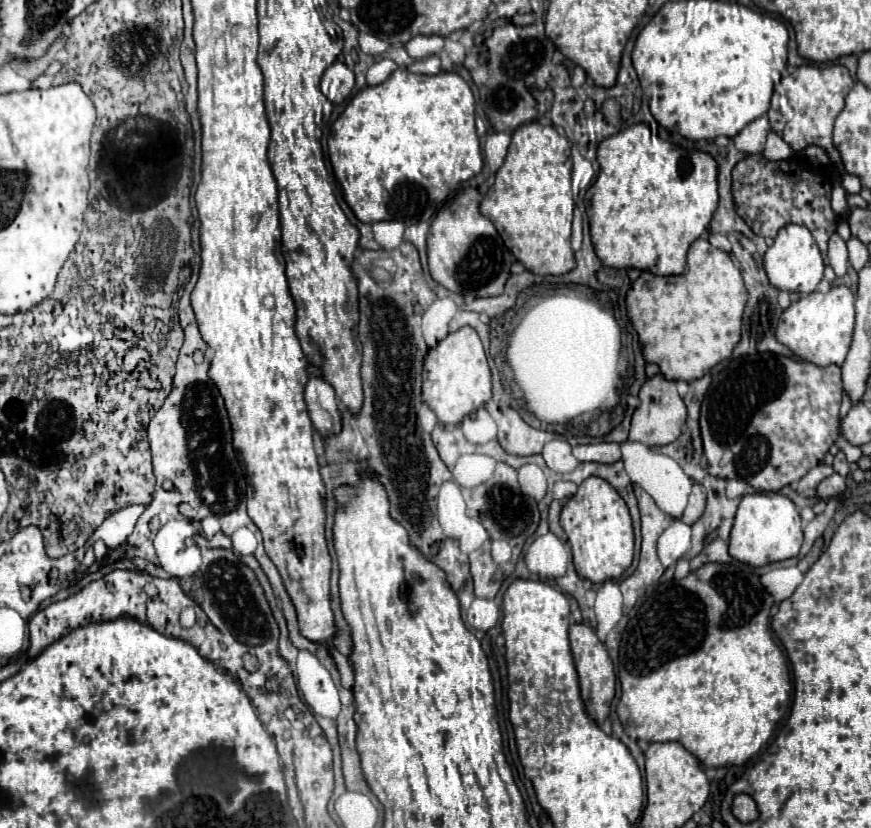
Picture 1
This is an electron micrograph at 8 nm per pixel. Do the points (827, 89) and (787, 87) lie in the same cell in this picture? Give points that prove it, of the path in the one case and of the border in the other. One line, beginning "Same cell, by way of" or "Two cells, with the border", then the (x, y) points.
Same cell, by way of (800, 93)

